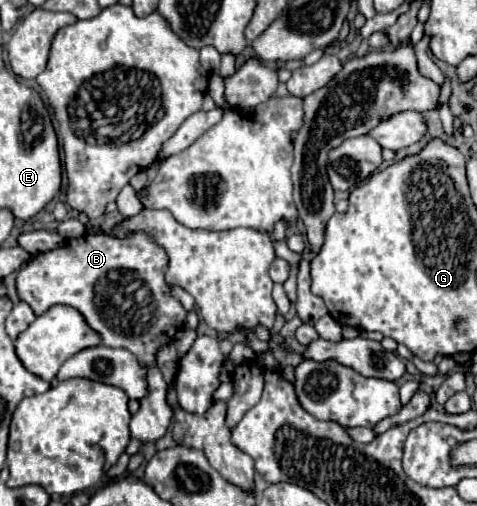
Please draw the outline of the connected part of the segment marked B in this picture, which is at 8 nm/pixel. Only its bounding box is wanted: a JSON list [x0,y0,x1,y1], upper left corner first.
[17,231,187,443]

